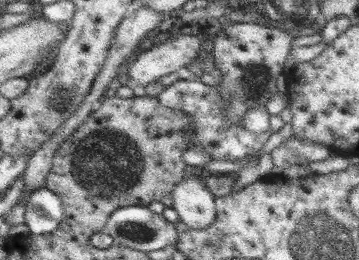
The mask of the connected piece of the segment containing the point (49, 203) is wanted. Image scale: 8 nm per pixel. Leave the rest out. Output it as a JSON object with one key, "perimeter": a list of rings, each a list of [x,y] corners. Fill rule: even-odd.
{"perimeter":[[[39,188],[26,200],[24,224],[30,234],[53,232],[63,218],[59,198],[47,188]]]}

